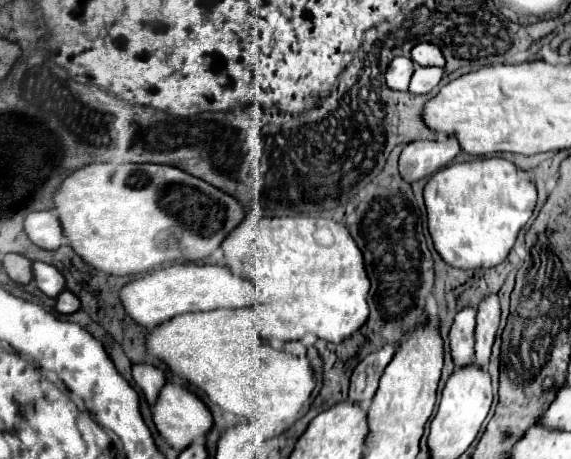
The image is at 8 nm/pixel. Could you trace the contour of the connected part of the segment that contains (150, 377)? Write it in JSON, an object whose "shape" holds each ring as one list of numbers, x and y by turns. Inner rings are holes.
{"shape":[[136,363,136,365,132,365,132,377,134,377,136,385,144,391,148,403,154,405,162,385,166,383,164,371,154,365,148,365,148,363]]}

